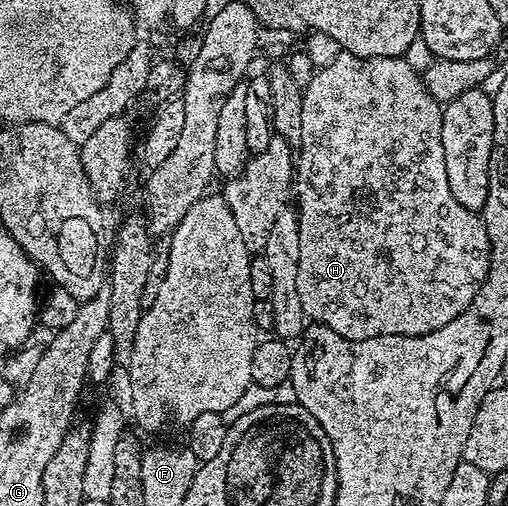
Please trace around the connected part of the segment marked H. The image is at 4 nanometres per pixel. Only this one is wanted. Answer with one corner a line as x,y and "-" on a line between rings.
340,52
332,64
315,69
311,83
303,89
300,124
296,139
302,147
296,150
296,169
292,175
293,193
298,193
298,222
296,221
297,262
294,277
294,297
303,315
311,323
332,328
351,342
369,342
381,334
420,336
444,328
476,296
478,287
490,268
490,246
485,224
475,211
464,208
452,196
448,188
448,172
444,168
442,144
443,107
423,88
419,71
406,63
405,57
361,58
358,55

